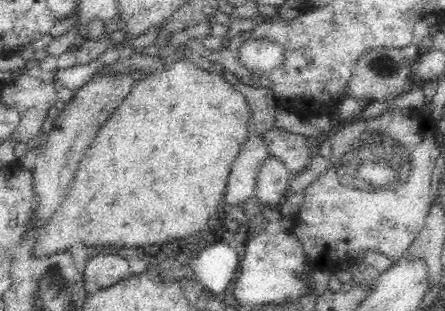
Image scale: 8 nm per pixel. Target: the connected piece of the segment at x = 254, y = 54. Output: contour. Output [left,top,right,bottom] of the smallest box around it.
[238,39,284,74]

